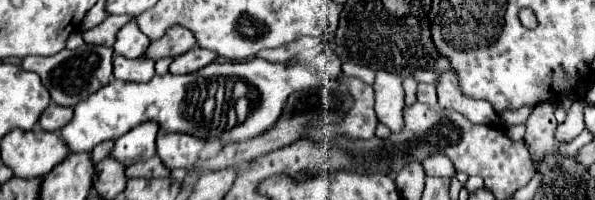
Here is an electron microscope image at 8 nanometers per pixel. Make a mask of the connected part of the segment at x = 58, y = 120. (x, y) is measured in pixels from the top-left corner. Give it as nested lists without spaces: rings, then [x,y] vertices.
[[[49,104],[49,108],[41,114],[39,126],[47,132],[57,132],[59,128],[63,128],[73,116],[73,108],[65,108],[65,106],[57,106],[57,104]]]

